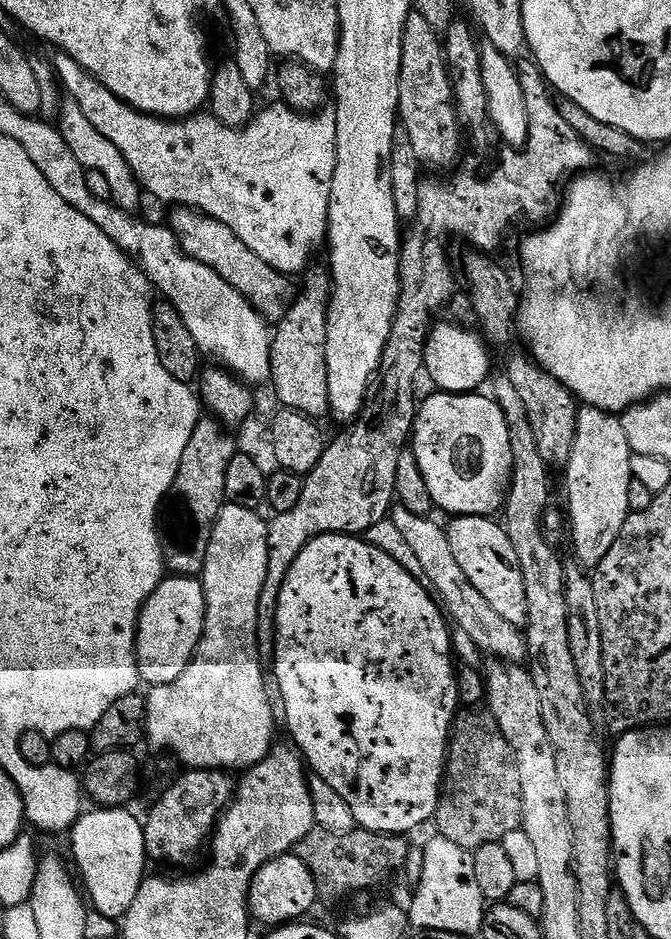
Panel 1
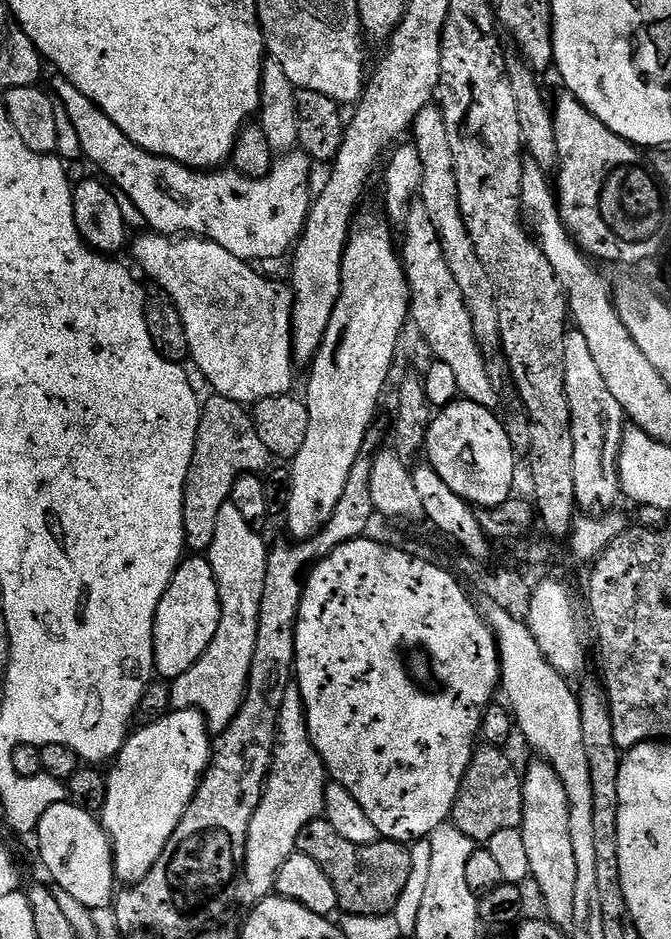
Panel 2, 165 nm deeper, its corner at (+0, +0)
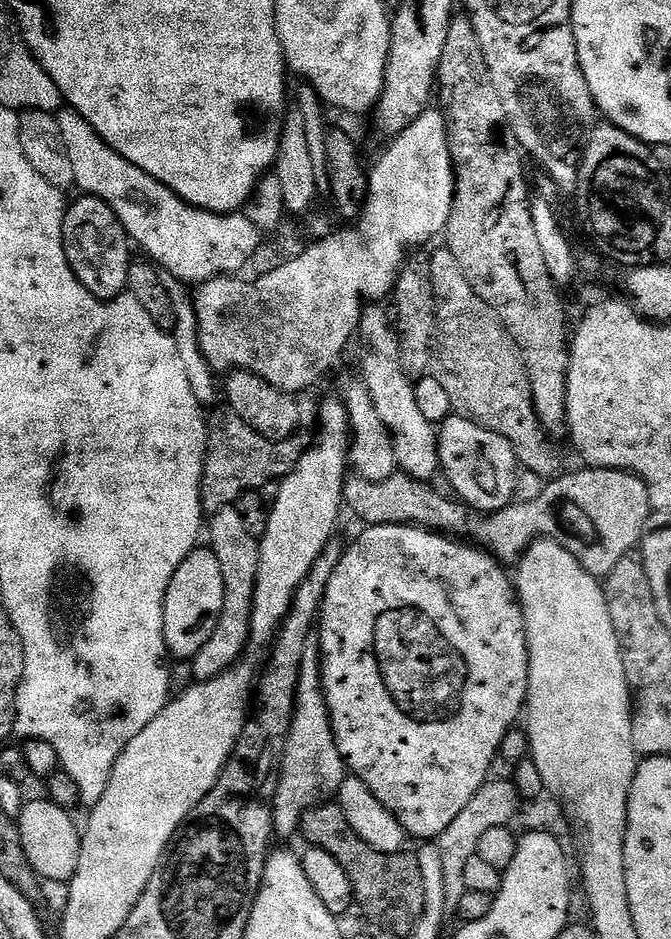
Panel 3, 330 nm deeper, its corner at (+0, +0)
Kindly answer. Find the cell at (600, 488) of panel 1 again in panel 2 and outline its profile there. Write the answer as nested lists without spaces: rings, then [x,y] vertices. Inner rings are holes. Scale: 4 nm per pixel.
[[[572,330],[564,337],[566,398],[574,437],[573,477],[577,505],[586,512],[611,509],[620,498],[620,450],[626,417],[618,398],[607,389],[586,342],[586,334]]]

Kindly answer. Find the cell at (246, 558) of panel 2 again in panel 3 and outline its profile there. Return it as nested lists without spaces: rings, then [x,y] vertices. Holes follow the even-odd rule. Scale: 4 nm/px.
[[[235,506],[211,513],[206,536],[207,539],[208,536],[212,539],[210,547],[218,558],[218,563],[222,565],[224,605],[222,614],[218,618],[218,626],[214,634],[210,634],[210,642],[206,642],[206,646],[202,646],[202,650],[198,650],[198,654],[191,659],[193,674],[197,681],[209,680],[228,671],[245,655],[249,647],[250,618],[260,557],[260,541],[247,532],[246,525],[243,524],[242,517]]]

